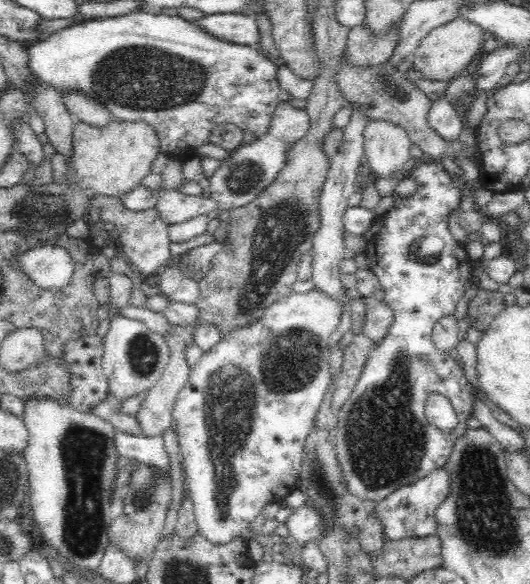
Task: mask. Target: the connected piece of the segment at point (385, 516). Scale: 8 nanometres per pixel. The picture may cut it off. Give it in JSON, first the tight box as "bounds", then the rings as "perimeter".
{"bounds":[375,466,451,540],"perimeter":[[[445,466],[433,470],[429,476],[415,480],[412,484],[399,488],[381,503],[375,504],[378,520],[387,540],[402,540],[405,538],[426,538],[437,533],[435,510],[447,499],[451,487],[451,480]]]}

